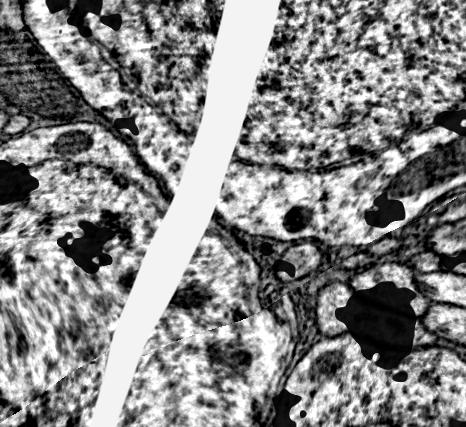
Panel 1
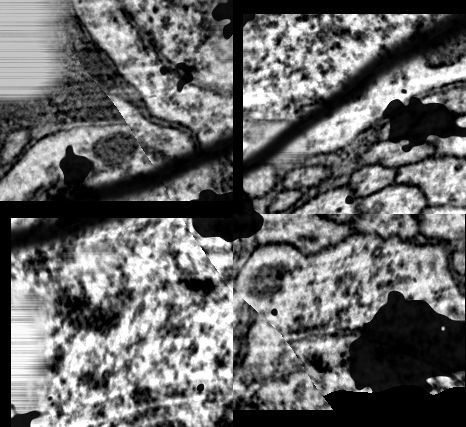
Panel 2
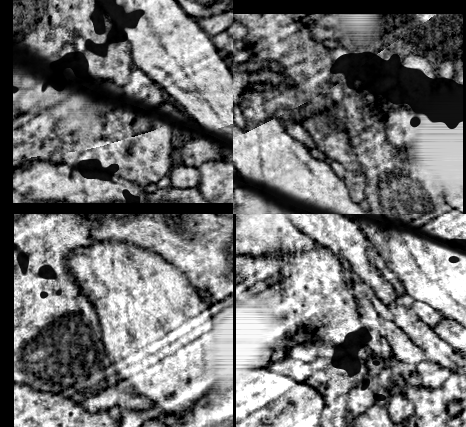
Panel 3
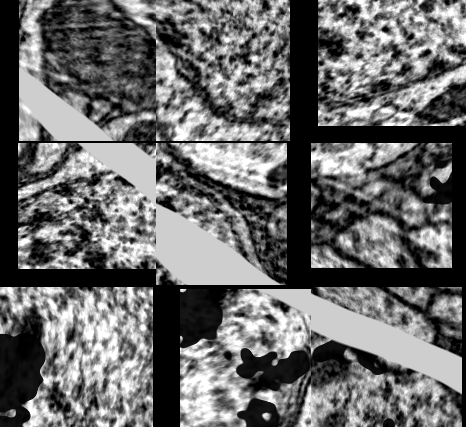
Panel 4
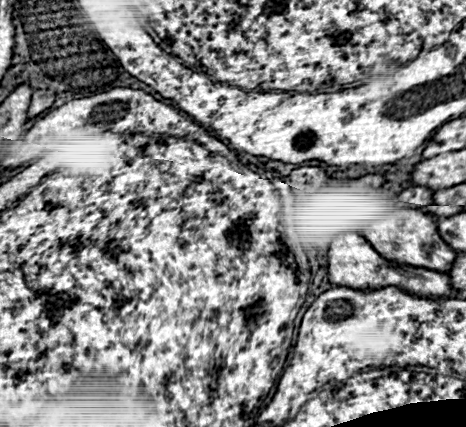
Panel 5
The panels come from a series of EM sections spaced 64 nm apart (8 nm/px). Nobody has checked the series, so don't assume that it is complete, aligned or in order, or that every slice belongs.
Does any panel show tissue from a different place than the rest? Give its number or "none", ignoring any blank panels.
3

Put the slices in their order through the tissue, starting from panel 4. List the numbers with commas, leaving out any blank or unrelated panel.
4, 1, 5, 2

